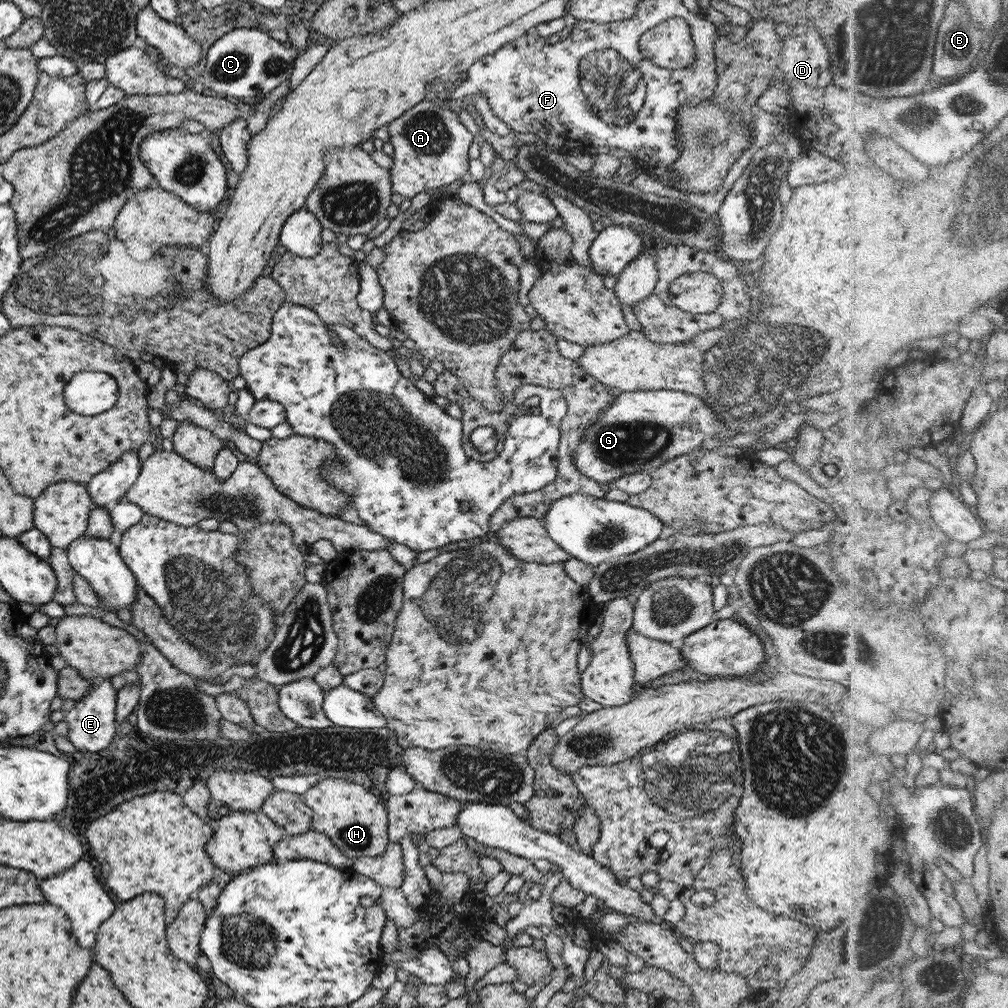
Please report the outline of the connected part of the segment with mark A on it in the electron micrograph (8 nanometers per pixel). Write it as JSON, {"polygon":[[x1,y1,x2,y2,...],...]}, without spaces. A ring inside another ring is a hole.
{"polygon":[[421,100,409,110,403,111,397,118,391,119,385,126,388,142,393,147,392,163,388,169,390,192,411,199,415,194,429,193,441,186,463,179,468,174,468,148,474,140,465,126,459,123,456,109,439,107,437,100]]}

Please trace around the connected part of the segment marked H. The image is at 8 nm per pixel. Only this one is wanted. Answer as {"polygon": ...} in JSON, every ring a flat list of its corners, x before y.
{"polygon":[[338,778,318,779,301,795,311,809,310,828,324,834,341,854,354,860,357,857,379,856,389,842,386,835,387,815,384,799,379,800,359,784]]}

